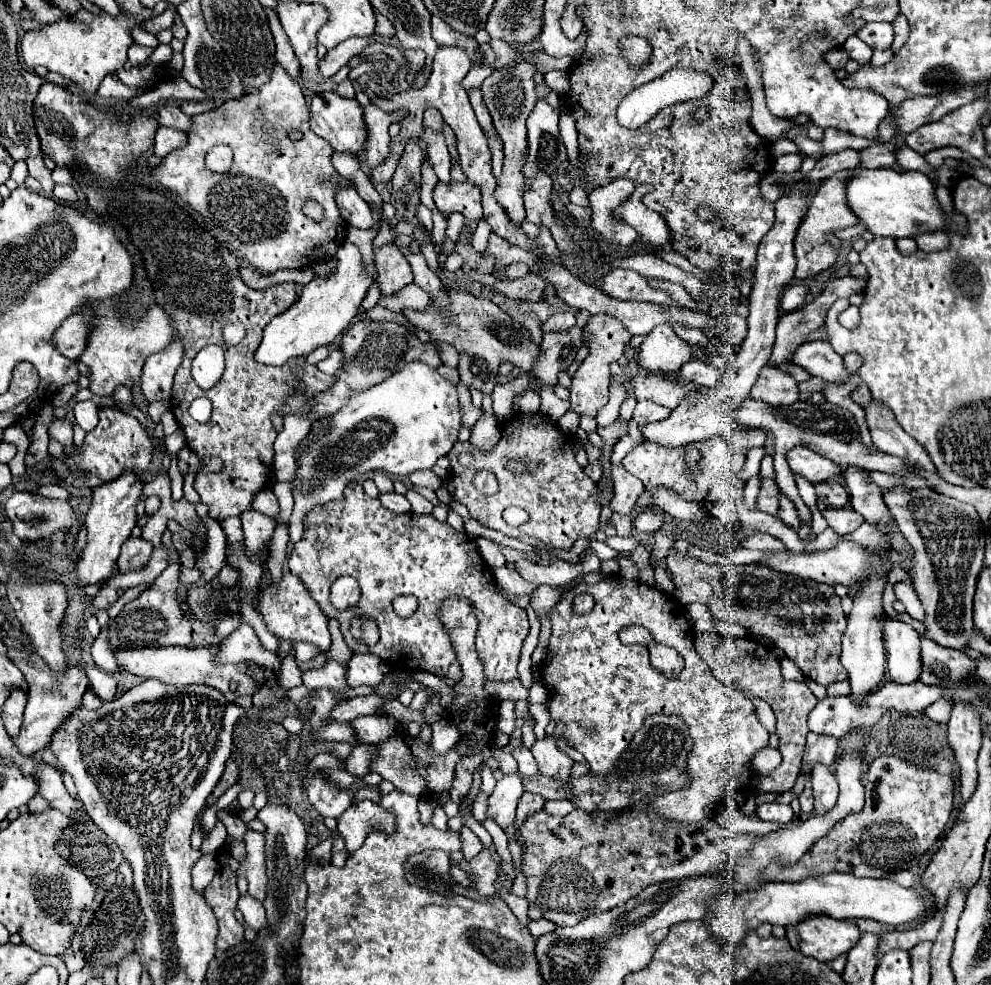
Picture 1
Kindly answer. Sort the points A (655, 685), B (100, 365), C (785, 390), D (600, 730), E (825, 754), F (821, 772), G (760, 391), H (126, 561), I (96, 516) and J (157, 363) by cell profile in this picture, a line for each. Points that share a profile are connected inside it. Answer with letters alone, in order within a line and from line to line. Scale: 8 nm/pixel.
A D
B
C G
E
F
H
I
J

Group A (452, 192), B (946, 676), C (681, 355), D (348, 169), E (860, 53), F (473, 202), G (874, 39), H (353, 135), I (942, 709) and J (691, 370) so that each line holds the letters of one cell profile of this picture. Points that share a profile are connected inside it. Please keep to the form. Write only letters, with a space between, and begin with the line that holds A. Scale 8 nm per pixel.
A F
B
C
D
E
G
H
I
J

